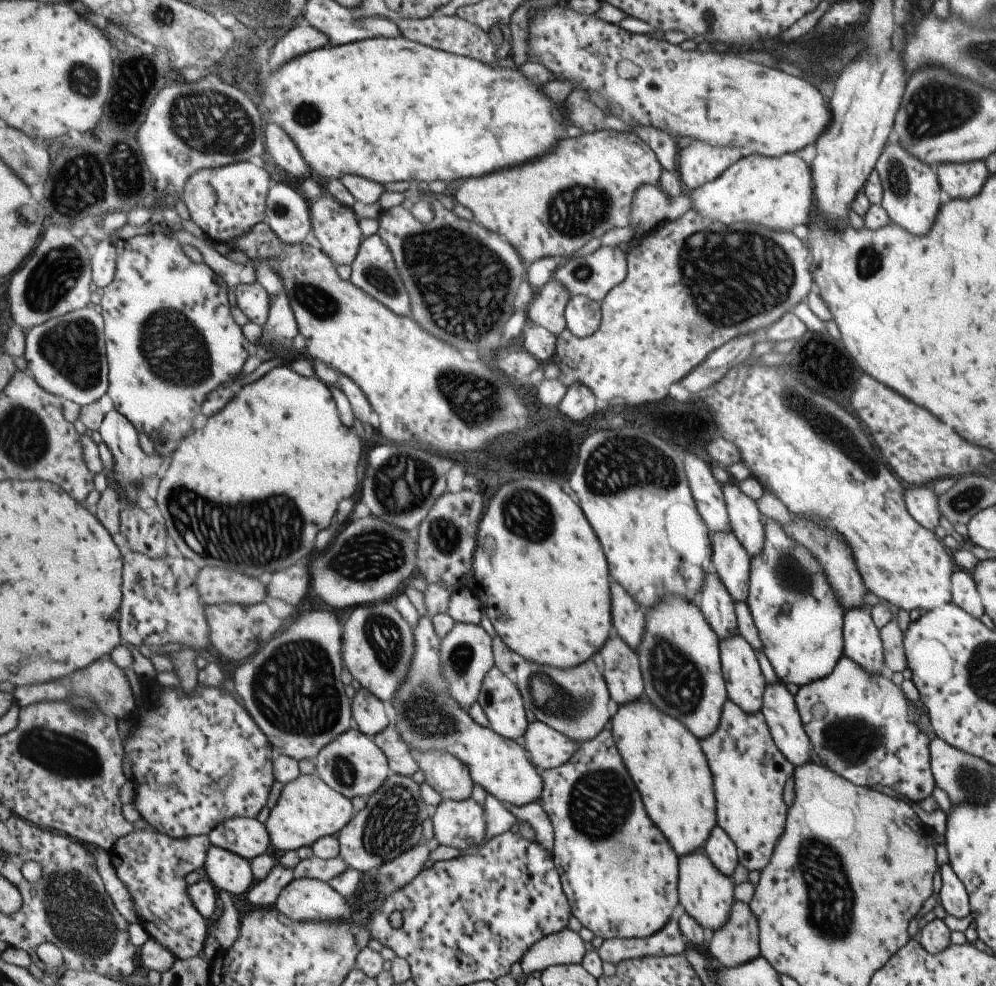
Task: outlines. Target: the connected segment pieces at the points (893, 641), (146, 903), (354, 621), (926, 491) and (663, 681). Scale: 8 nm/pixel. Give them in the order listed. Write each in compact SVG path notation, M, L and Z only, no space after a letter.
M891 605L890 609L892 610L891 620L878 630L882 644L882 661L888 675L901 672L906 667L902 645L903 633L896 624L897 609Z
M137 829L121 837L112 850L110 857L115 865L118 877L125 889L132 894L137 907L141 925L147 930L149 937L155 937L163 946L172 950L179 959L190 959L203 952L210 927L207 919L199 912L188 893L187 874L204 868L207 851L212 845L208 835L195 835L187 838L175 838L157 829Z
M393 600L361 605L353 608L351 612L353 614L349 622L343 624L344 662L361 686L385 702L392 702L395 693L406 679L411 659L414 658L414 627L395 609Z
M905 486L904 499L907 512L923 528L933 531L939 524L940 512L936 494L929 486Z
M665 595L652 607L644 609L645 632L637 645L638 662L641 664L642 681L645 683L643 697L651 701L659 710L667 714L675 714L675 718L683 718L695 738L705 738L718 726L720 710L725 699L725 681L722 677L718 653L718 638L710 624L703 618L695 601L683 595Z

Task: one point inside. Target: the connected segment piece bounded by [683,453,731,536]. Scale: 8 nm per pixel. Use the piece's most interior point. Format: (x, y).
(706, 493)

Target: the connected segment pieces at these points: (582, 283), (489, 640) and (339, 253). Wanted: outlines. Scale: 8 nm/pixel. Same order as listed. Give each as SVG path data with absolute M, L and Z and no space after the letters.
M617 246L599 247L588 255L572 257L564 266L558 268L555 276L555 279L560 280L569 289L572 298L575 295L583 295L600 303L626 278L627 255L623 254Z
M456 623L453 630L442 640L442 673L449 681L450 693L467 710L473 706L482 692L483 679L496 666L494 638L483 626Z
M325 192L311 202L313 232L320 244L320 249L326 252L338 266L351 267L358 257L360 246L362 245L363 232L359 226L359 219L351 209L351 206L339 203L329 192Z

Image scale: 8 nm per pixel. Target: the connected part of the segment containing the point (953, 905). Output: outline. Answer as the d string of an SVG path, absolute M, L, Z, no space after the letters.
M947 863L938 866L936 888L936 895L941 900L939 903L946 914L951 914L955 918L963 918L970 913L966 890Z

